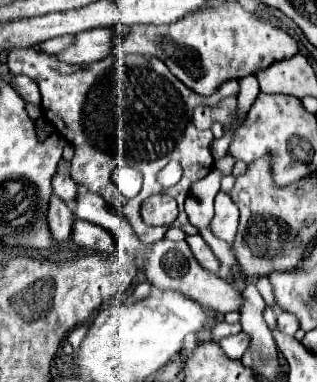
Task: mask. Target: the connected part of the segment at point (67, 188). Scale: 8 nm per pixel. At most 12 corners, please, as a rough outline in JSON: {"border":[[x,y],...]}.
{"border":[[60,161],[52,179],[54,193],[64,203],[74,203],[78,185]]}

